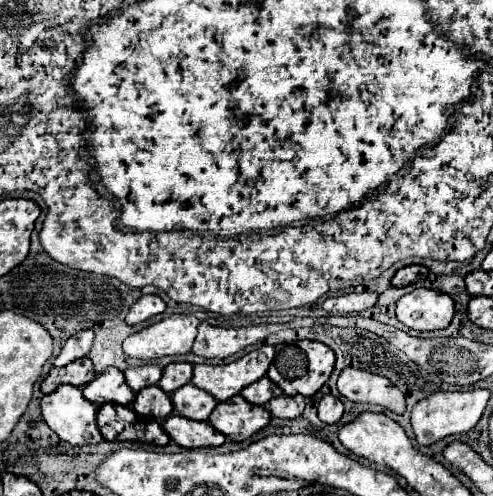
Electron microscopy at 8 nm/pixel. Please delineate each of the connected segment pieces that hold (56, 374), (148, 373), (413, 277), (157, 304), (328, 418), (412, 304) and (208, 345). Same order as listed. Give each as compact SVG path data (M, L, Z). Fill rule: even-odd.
M79 358L65 368L51 368L47 378L41 382L41 392L49 394L59 384L71 384L71 386L85 386L95 378L95 370L89 358Z
M145 364L145 366L137 366L137 368L129 368L125 370L125 380L129 384L129 388L133 392L139 392L141 388L147 388L147 386L153 386L159 382L161 378L161 368L157 364Z
M405 266L393 276L391 284L393 286L409 286L421 278L427 278L427 274L429 274L429 270L425 266Z
M151 294L151 296L141 296L141 298L131 306L125 322L131 324L131 326L135 326L135 324L139 324L139 322L143 322L143 320L149 320L149 318L155 316L155 314L161 314L163 310L165 310L165 302L163 302L159 296L155 296L155 294Z
M323 396L317 406L317 414L325 424L335 424L343 416L343 404L335 396Z
M417 288L397 302L397 320L419 332L447 328L453 316L455 302L439 290Z
M201 322L191 352L203 358L229 358L243 348L265 340L269 334L271 326L265 324L249 328L217 328L207 322Z

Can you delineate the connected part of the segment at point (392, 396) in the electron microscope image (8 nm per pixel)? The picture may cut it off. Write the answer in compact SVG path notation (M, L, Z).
M345 368L337 378L337 390L351 402L369 402L389 408L395 414L405 412L403 392L391 380L357 368Z

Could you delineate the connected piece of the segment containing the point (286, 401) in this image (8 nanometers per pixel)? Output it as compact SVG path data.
M277 396L269 400L269 412L275 418L299 418L305 408L305 398L303 396Z

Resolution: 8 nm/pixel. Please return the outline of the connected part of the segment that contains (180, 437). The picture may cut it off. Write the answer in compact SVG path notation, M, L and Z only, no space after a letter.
M171 414L163 420L163 430L169 434L169 438L179 444L181 448L203 448L203 446L221 446L225 442L225 436L221 432L215 432L209 422L195 422L185 420L179 414Z

